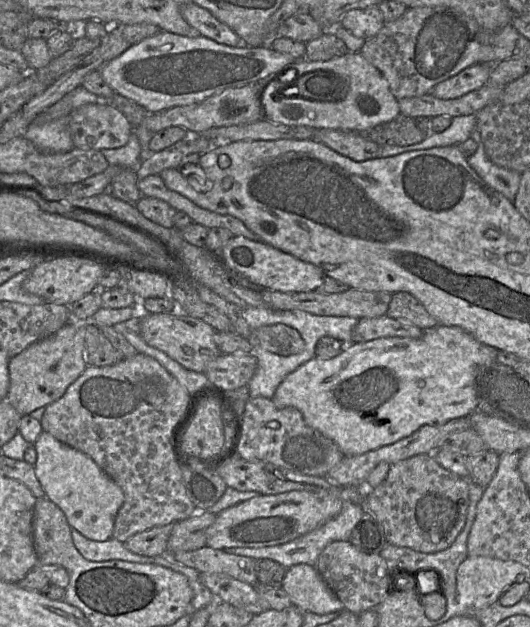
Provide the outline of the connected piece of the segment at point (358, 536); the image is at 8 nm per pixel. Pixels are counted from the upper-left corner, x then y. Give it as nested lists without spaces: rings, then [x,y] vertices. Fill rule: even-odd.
[[[365,511],[352,529],[349,542],[365,554],[380,554],[387,540],[372,513]]]

